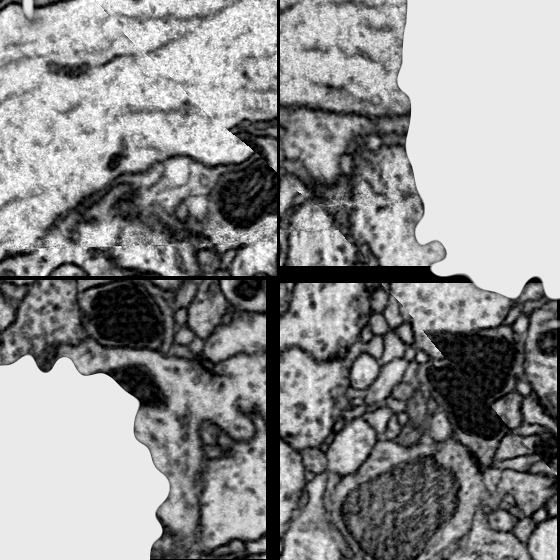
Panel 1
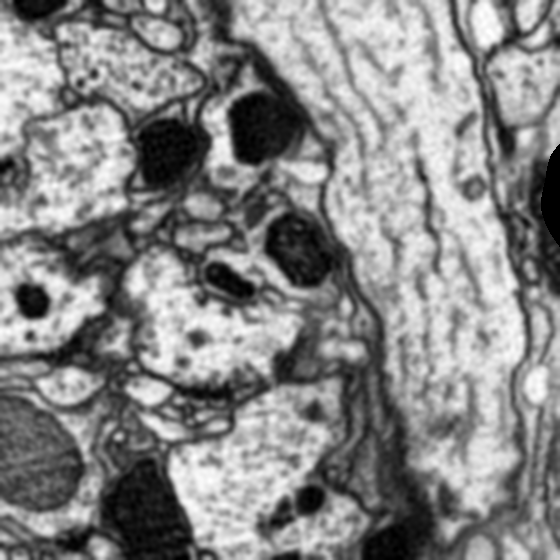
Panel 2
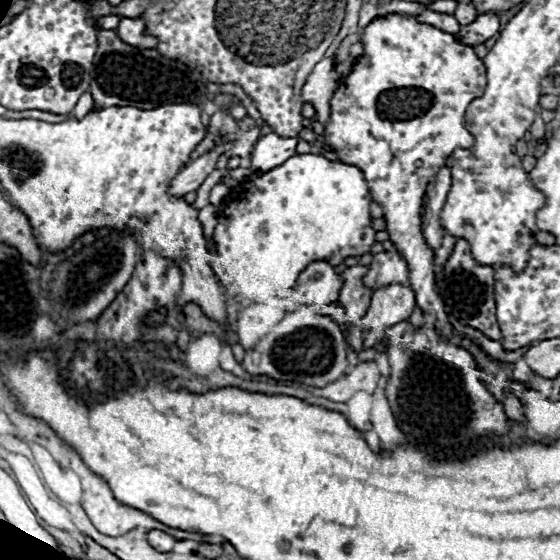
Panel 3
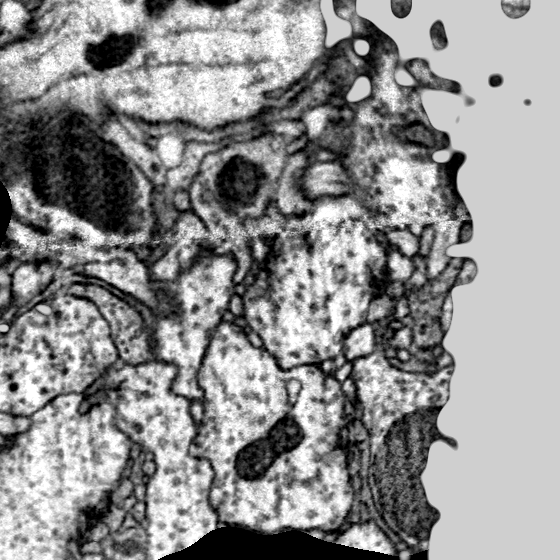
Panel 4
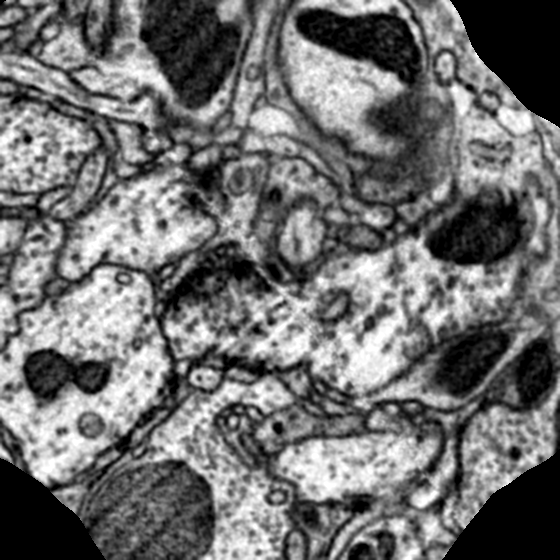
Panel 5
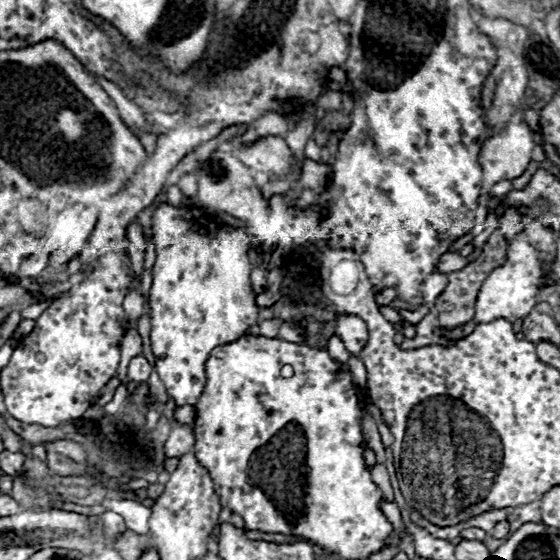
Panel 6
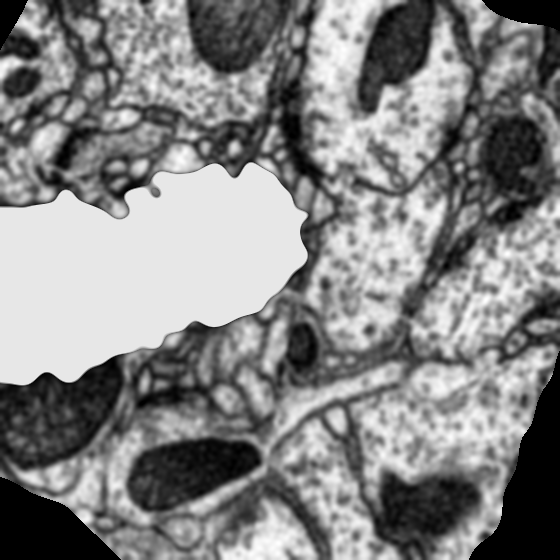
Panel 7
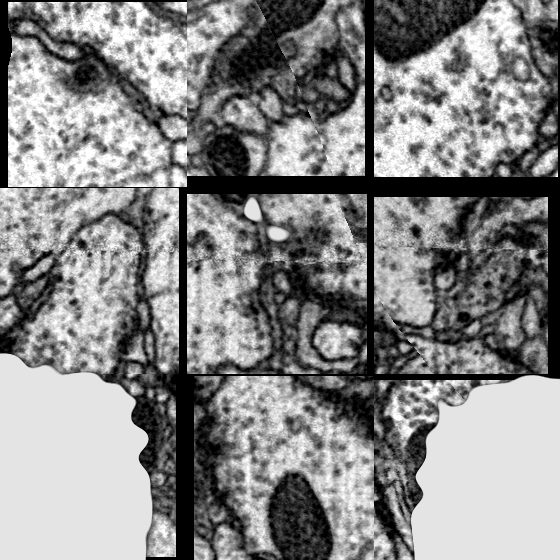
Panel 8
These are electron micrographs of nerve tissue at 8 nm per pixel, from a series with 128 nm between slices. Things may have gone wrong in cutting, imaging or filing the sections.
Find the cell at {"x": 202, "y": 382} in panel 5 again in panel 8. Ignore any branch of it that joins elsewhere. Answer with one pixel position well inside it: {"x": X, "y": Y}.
{"x": 335, "y": 341}

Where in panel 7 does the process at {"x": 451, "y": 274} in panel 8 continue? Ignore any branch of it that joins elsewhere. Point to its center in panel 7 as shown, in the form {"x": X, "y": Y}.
{"x": 137, "y": 170}

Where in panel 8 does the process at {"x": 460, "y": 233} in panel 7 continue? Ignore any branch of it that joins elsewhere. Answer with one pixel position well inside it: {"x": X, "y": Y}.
{"x": 135, "y": 373}

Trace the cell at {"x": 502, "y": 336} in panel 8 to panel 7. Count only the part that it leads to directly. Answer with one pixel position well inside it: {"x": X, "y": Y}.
{"x": 93, "y": 85}

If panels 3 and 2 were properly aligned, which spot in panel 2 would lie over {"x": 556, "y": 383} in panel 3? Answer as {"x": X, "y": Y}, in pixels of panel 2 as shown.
{"x": 188, "y": 22}

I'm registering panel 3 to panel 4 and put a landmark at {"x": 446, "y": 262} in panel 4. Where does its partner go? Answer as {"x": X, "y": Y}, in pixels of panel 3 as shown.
{"x": 159, "y": 188}

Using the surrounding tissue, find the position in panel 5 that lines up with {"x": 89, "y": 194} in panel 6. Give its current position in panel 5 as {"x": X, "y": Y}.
{"x": 171, "y": 70}

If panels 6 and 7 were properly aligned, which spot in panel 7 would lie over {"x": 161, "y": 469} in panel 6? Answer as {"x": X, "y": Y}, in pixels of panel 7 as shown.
{"x": 504, "y": 115}

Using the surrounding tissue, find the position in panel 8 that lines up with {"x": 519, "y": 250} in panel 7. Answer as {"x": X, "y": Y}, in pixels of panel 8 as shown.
{"x": 74, "y": 361}

